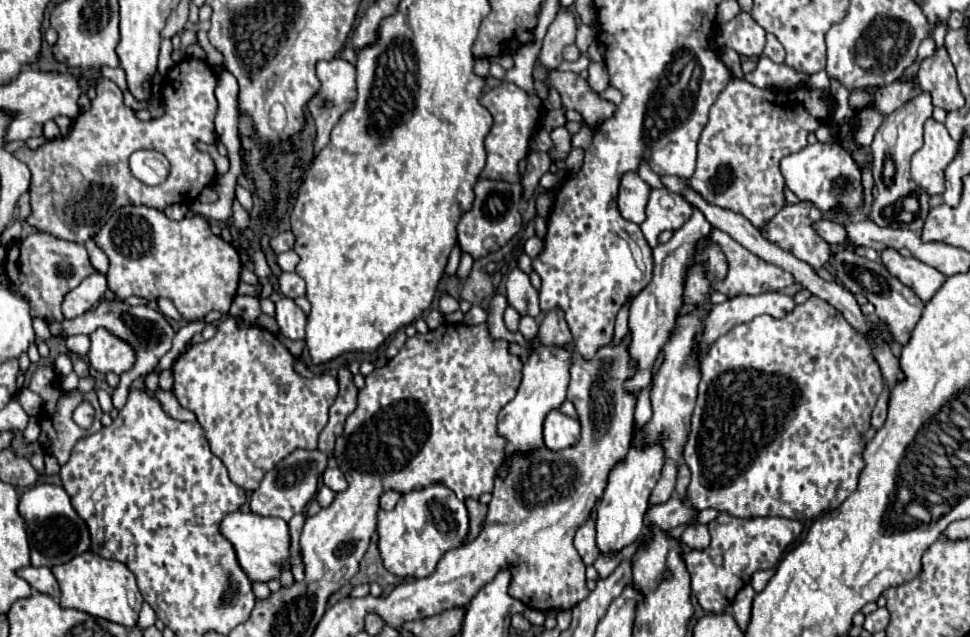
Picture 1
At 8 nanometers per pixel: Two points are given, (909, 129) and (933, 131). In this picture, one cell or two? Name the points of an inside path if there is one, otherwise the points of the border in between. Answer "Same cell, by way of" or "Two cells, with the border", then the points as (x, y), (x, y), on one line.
Two cells, with the border (931, 198), (912, 179), (910, 169), (912, 155), (923, 145), (924, 123), (932, 117)

